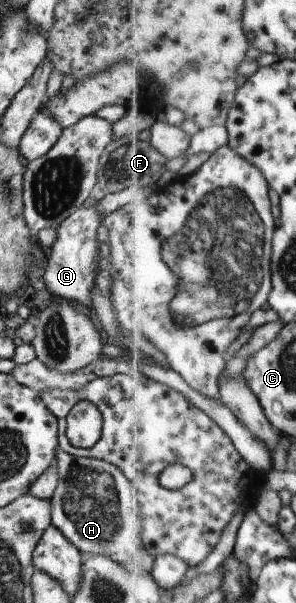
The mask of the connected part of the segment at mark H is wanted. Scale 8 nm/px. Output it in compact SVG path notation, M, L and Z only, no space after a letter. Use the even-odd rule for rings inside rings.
M60 452L55 457L58 481L49 497L51 525L80 553L108 556L130 574L148 574L153 577L156 557L148 551L143 539L144 504L141 489L134 491L123 473L108 462L72 457L66 452Z

